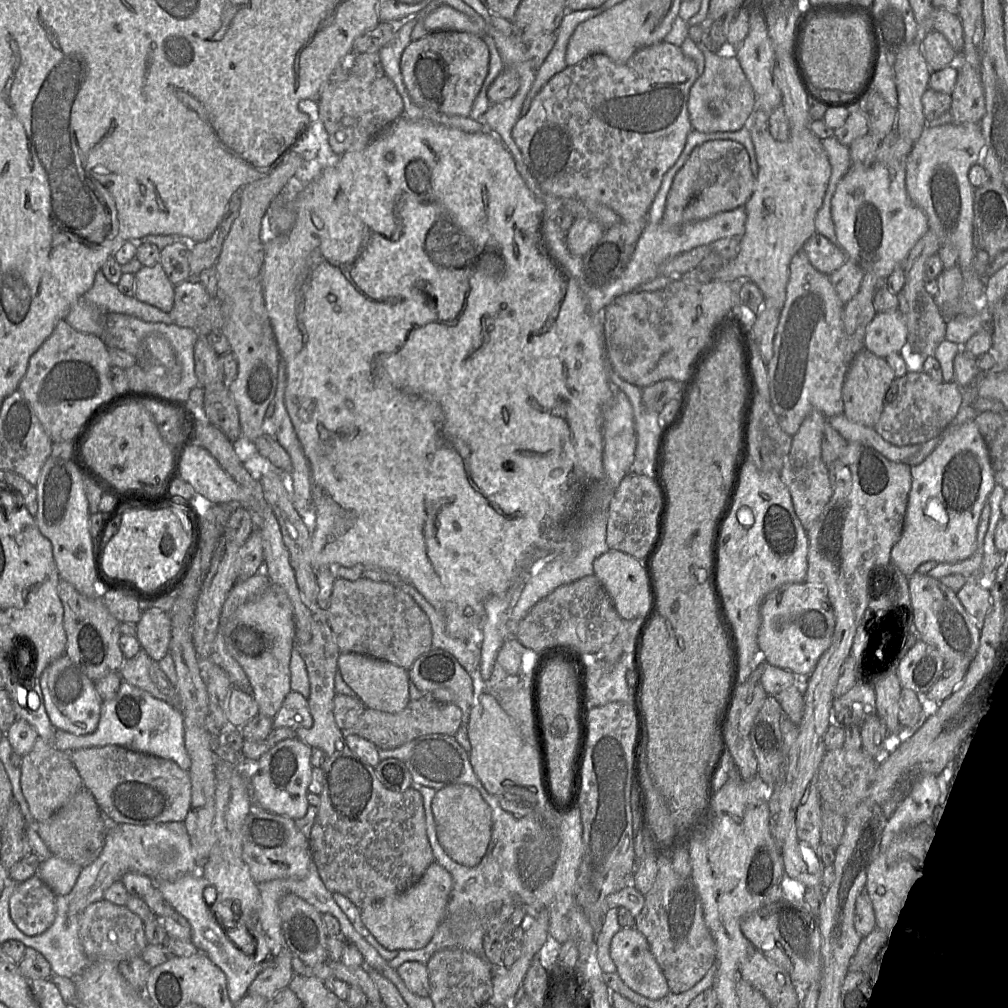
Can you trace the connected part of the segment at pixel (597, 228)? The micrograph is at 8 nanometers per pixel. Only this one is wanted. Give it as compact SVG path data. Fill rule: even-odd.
M591 218L574 219L566 236L566 246L573 255L583 257L603 236L605 228Z

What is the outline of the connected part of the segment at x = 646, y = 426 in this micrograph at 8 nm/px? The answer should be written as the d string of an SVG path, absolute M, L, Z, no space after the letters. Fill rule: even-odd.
M614 373L611 383L615 389L627 395L633 408L637 442L634 461L628 473L648 475L654 482L664 423L660 423L658 413L644 408L641 388L623 380L617 373Z

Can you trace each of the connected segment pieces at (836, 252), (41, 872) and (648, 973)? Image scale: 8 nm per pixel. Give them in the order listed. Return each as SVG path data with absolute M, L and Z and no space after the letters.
M819 233L810 236L802 246L812 266L819 272L830 275L846 261L844 251Z
M51 856L41 862L35 875L39 876L44 883L54 892L55 895L66 895L73 889L83 867Z
M621 928L613 936L610 956L618 974L633 991L652 1000L661 999L670 992L667 980L650 950L647 939L636 928Z

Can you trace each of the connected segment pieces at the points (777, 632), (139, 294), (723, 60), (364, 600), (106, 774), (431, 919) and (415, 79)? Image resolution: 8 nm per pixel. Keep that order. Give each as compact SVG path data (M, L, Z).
M806 582L784 585L766 596L761 605L761 626L757 641L762 659L768 664L792 672L800 679L808 678L829 648L834 629L835 616L832 605L822 590Z
M162 264L142 266L134 275L134 297L169 313L174 303L174 285L168 279Z
M704 48L704 71L689 91L688 113L693 129L704 133L736 131L744 127L754 109L755 95L736 55L717 55Z
M336 577L325 614L343 654L361 654L408 670L421 655L433 649L432 627L428 616L409 594L389 583L366 578L350 581Z
M118 745L68 752L84 787L94 797L109 823L149 825L184 822L191 804L188 771L172 760L136 752Z
M436 862L420 880L402 893L386 897L361 909L361 920L375 939L388 950L417 950L425 947L445 918L453 887L451 874Z
M436 31L415 40L403 51L401 73L411 100L419 107L450 116L469 116L488 74L489 50L481 36L468 32Z

